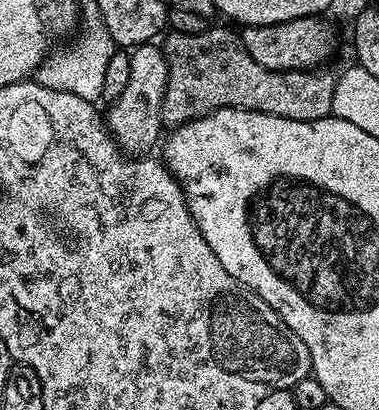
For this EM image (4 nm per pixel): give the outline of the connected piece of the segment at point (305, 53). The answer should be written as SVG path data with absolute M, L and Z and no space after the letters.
M310 17L307 19L292 19L286 23L272 23L271 25L259 25L258 27L246 26L240 32L241 43L263 65L272 71L307 71L320 68L333 55L333 50L337 47L337 35L333 32L333 27L329 23L324 23L324 18Z

